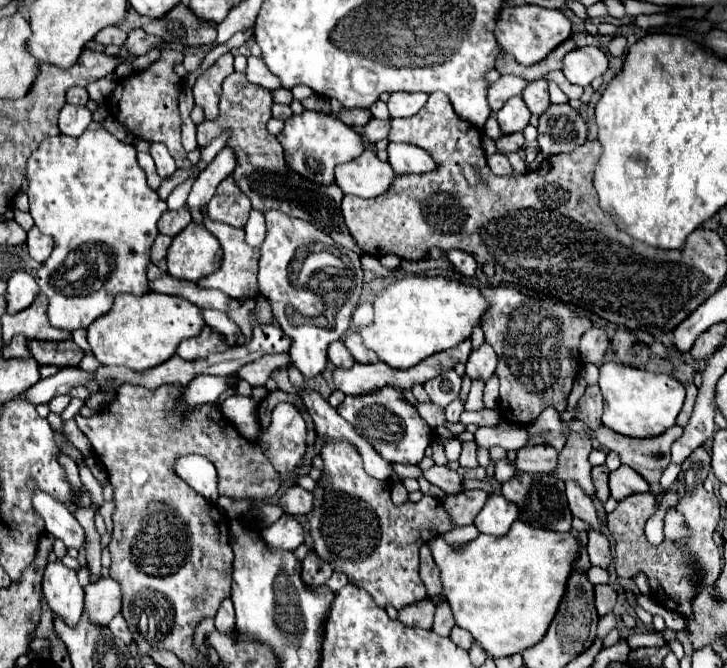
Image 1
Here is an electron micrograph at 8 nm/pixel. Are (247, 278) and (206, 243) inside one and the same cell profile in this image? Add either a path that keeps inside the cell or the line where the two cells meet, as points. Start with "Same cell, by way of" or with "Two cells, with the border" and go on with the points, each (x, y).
Two cells, with the border (197, 283), (218, 271), (222, 263), (221, 244), (217, 237), (203, 224)

